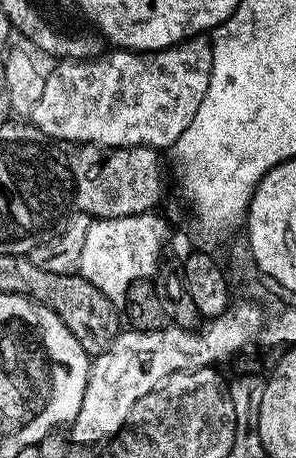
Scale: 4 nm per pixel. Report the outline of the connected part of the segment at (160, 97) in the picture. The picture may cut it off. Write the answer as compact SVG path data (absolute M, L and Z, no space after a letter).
M193 37L161 51L112 49L94 59L70 59L55 66L52 72L45 74L42 97L30 116L32 126L65 145L97 143L103 149L168 149L186 133L186 125L194 121L194 113L198 113L198 105L202 105L202 97L206 97L212 72L212 45L207 38Z

